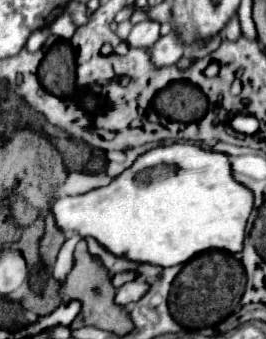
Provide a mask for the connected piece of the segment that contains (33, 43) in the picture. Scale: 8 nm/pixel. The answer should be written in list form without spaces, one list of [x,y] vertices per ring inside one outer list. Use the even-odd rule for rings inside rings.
[[[49,28],[35,30],[35,32],[29,36],[29,40],[27,40],[25,48],[27,48],[29,52],[37,52],[37,50],[41,50],[41,46],[43,46],[43,42],[45,42],[45,38],[47,38],[49,34],[51,34],[51,32],[49,32]]]

